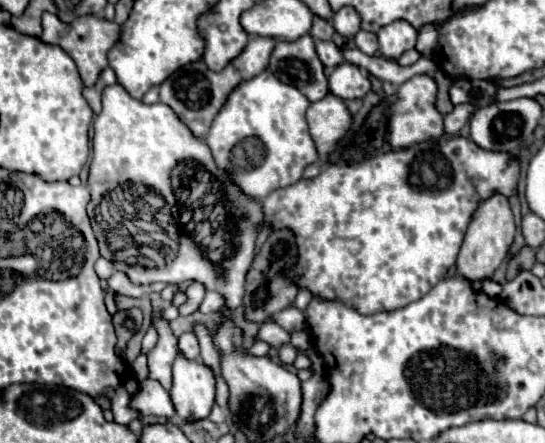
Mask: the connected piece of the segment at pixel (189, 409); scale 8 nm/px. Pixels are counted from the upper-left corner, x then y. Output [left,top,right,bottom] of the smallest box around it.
[170,356,214,422]

